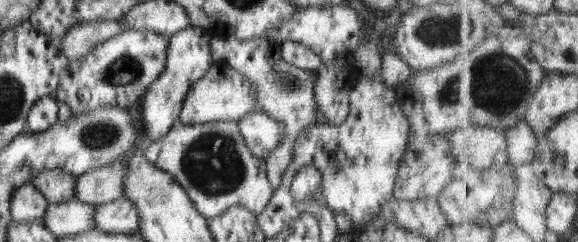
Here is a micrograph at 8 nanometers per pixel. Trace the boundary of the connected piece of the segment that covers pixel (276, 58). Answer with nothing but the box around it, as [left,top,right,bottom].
[242,40,322,190]

